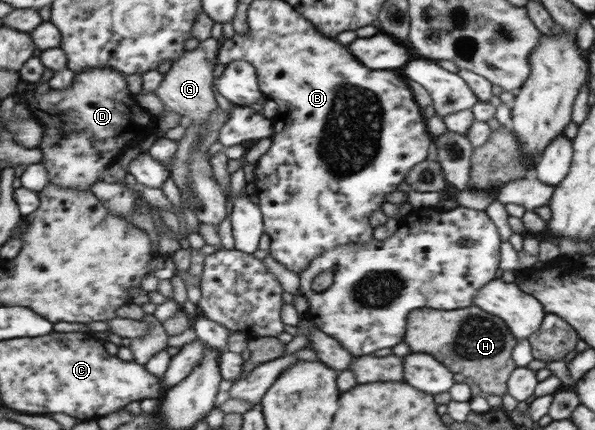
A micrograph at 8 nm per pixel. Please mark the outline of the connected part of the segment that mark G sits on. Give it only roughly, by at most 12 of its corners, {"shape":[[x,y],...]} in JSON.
{"shape":[[216,39],[172,62],[154,90],[165,109],[206,123],[216,102]]}

